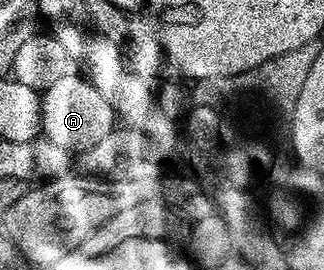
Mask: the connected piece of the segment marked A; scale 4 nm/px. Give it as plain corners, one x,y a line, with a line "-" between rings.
67,70
64,78
41,93
41,98
41,135
47,136
72,154
81,154
96,146
96,142
103,140
116,127
116,114
112,106
108,106
108,101
100,95
100,90
96,90
96,86
92,86
92,82
77,71

